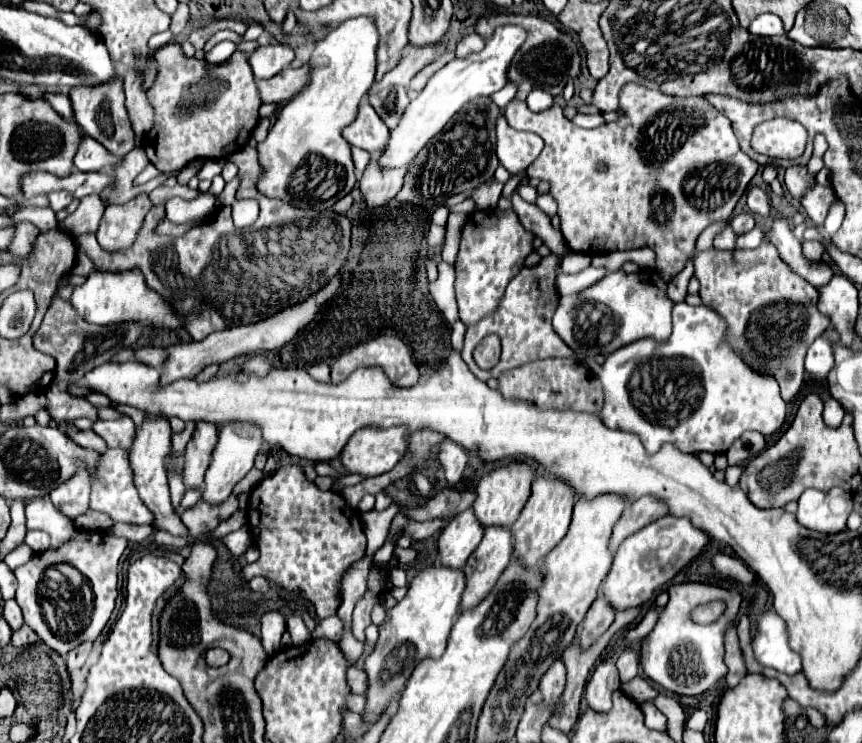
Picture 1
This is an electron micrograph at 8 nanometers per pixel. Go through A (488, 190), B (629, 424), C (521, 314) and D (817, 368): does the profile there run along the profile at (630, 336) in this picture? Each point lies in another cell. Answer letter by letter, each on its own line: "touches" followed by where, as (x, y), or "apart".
A: apart
B: touches (650, 337)
C: touches (557, 333)
D: apart

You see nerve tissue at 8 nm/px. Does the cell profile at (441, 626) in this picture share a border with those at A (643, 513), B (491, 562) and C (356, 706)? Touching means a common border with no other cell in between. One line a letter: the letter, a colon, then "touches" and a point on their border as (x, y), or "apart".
A: apart
B: touches (463, 590)
C: touches (364, 704)

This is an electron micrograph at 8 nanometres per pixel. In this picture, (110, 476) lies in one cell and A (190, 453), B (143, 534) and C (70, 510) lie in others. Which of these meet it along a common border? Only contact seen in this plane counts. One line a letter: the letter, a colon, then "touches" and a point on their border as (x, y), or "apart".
A: apart
B: touches (133, 523)
C: touches (90, 493)

